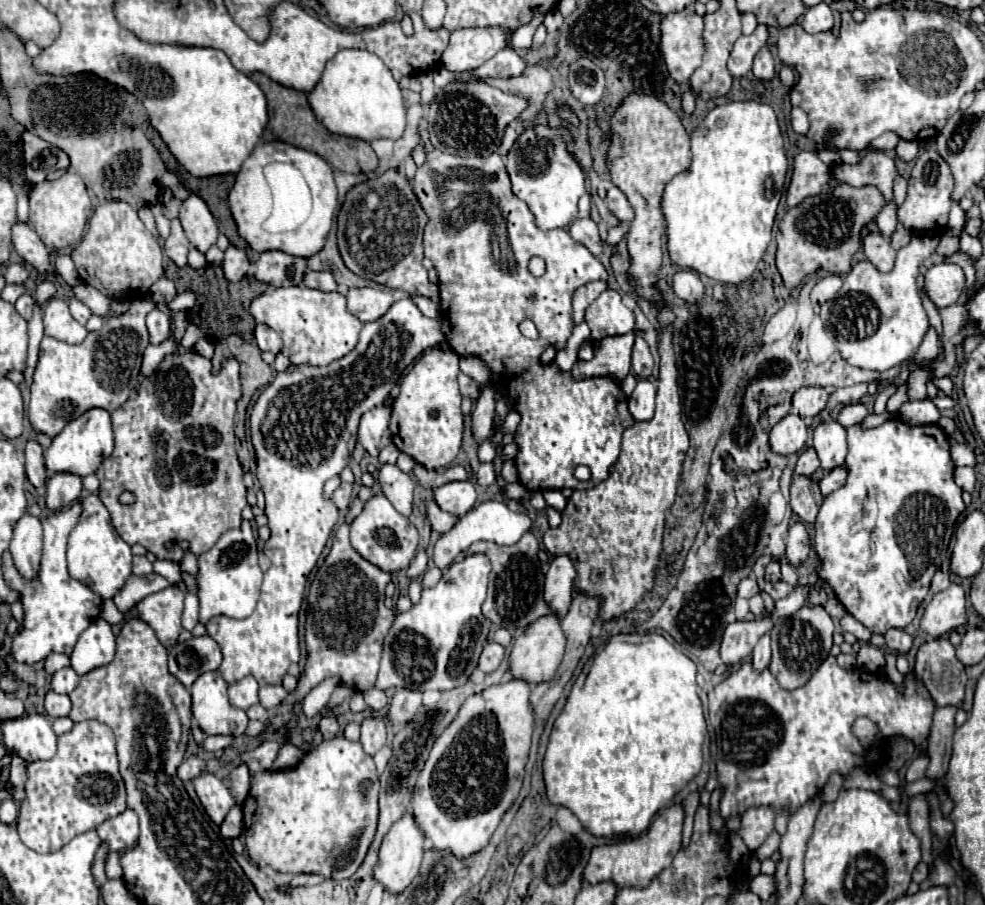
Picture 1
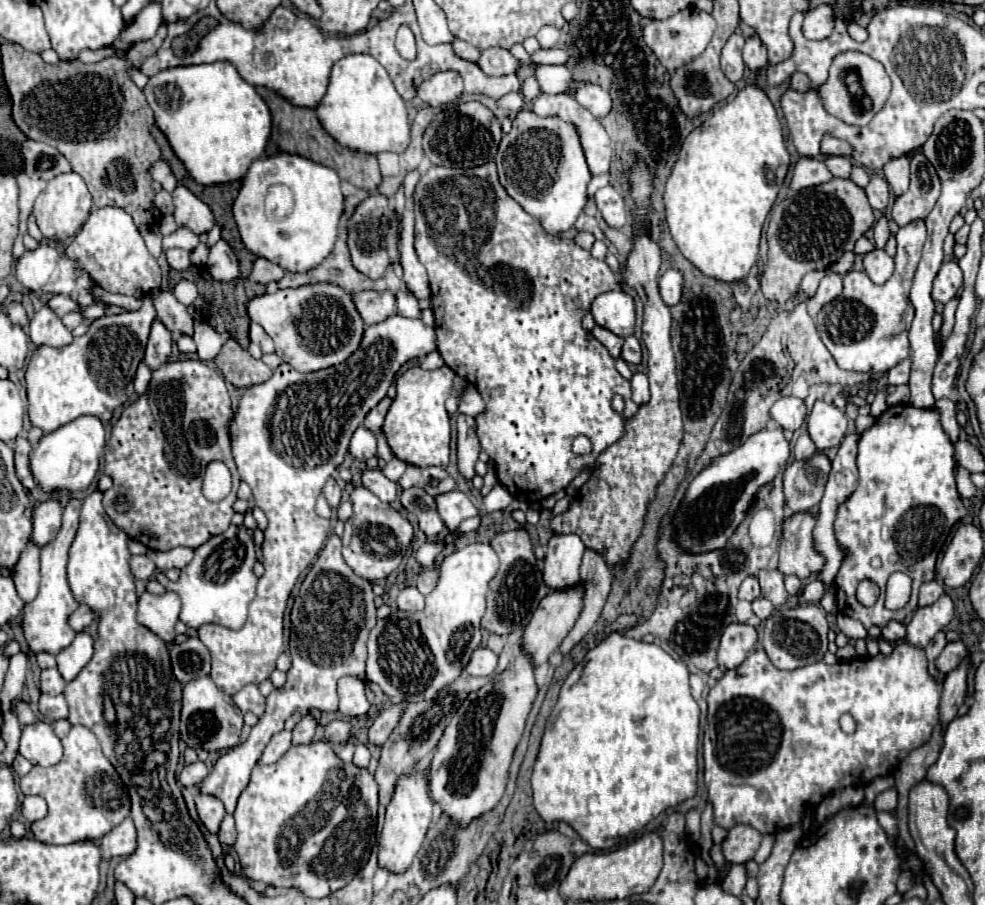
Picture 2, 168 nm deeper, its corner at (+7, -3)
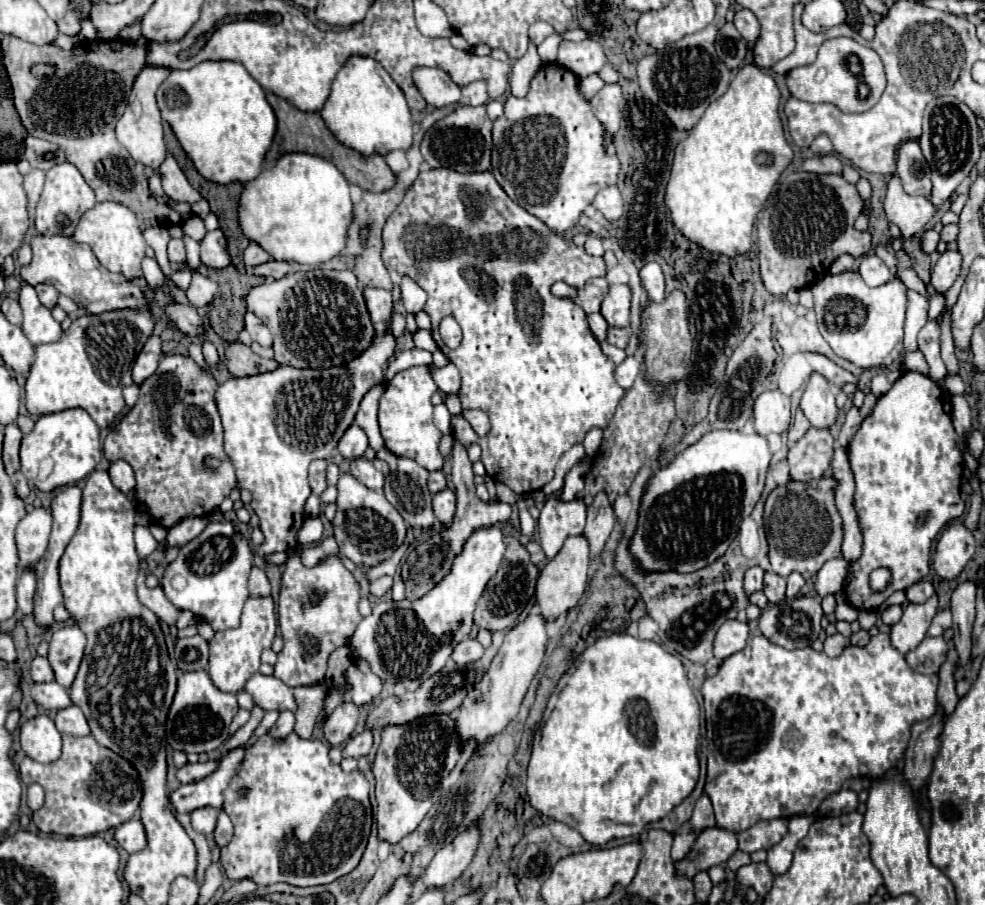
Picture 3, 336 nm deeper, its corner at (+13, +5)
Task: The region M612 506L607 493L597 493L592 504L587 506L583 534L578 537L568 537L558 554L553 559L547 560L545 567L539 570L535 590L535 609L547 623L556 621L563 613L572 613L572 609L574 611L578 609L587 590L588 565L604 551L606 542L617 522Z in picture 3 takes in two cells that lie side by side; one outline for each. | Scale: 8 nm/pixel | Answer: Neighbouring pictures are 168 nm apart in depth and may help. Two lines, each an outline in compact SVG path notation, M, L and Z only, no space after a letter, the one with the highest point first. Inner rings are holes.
M603 492L597 493L592 504L587 506L583 537L588 541L591 561L604 551L606 542L617 522L612 506L607 493Z
M583 534L568 537L562 549L553 559L547 560L545 567L539 570L535 590L535 609L547 623L556 621L563 613L572 613L585 596L587 590L588 565L591 563L589 545Z

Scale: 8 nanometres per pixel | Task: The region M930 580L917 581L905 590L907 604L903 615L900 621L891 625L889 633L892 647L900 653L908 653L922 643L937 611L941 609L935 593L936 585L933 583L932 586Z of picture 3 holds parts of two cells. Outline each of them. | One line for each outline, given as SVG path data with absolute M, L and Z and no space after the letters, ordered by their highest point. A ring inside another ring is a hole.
M930 578L917 581L917 583L914 583L910 585L910 587L907 587L905 590L905 596L907 603L925 603L930 596L935 594L936 591L936 585L935 583L930 583Z
M935 593L925 603L907 603L903 615L895 625L891 625L889 633L892 647L900 653L908 653L916 649L927 637L926 632L941 609L938 595Z

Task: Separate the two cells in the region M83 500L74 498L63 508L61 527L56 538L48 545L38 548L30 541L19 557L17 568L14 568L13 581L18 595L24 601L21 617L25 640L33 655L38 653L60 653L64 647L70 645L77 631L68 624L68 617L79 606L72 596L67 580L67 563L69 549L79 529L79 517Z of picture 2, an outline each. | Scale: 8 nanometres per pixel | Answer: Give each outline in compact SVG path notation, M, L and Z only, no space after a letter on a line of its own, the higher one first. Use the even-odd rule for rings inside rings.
M77 498L68 501L68 505L63 508L61 527L56 538L42 547L40 551L41 582L39 592L32 602L24 604L21 617L25 640L34 656L41 652L52 653L56 656L64 647L70 645L77 633L68 624L69 615L75 611L79 604L72 596L68 584L67 563L69 549L79 529L82 504L83 500Z
M30 541L19 557L17 568L14 568L13 581L18 595L24 603L30 603L38 595L41 582L39 562L41 548Z

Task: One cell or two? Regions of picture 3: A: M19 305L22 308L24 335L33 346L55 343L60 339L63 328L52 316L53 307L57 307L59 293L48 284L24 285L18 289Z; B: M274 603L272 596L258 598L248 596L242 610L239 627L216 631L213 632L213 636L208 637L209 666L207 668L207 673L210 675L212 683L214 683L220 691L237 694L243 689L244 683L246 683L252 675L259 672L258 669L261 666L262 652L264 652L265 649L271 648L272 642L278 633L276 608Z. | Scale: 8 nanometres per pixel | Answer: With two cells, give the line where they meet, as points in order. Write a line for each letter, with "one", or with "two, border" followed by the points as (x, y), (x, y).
A: two, border (34, 286), (33, 289), (39, 300), (50, 309)
B: one

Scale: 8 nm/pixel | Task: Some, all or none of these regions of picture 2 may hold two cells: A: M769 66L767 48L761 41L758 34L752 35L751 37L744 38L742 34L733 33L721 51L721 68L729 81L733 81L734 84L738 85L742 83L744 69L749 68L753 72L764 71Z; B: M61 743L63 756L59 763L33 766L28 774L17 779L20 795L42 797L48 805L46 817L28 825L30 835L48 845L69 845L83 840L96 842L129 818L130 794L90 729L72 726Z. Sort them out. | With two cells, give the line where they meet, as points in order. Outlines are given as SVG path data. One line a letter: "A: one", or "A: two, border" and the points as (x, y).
A: two, border (745, 39), (741, 48), (745, 67)
B: one

